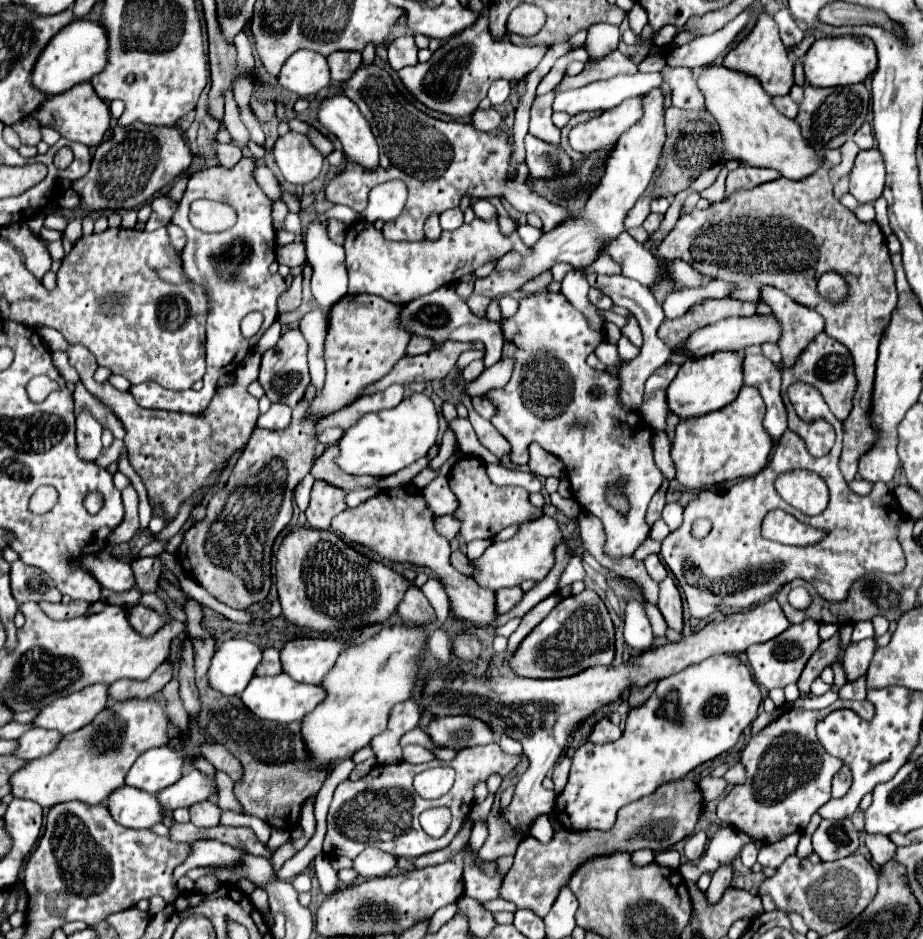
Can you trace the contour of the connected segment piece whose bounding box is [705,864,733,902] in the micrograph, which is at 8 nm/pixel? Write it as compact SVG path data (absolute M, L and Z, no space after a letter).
M723 864L721 868L717 868L715 874L713 874L713 880L711 880L711 886L709 886L707 892L705 892L705 894L707 894L707 900L711 900L711 902L719 900L719 896L723 894L723 890L729 888L731 878L733 878L733 868L731 868L731 864Z

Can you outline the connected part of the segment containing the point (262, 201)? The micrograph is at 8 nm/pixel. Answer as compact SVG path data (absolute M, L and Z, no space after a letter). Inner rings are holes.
M243 156L243 160L239 160L239 164L231 170L213 166L213 168L195 172L189 178L187 190L175 212L177 214L175 224L181 226L183 232L187 234L187 244L181 252L183 272L189 280L193 280L195 284L201 284L207 290L207 300L209 300L205 340L206 372L202 379L203 388L199 392L195 390L173 392L173 390L161 388L155 382L143 382L129 390L141 408L187 412L191 416L205 414L217 390L219 378L227 372L235 372L235 368L225 368L225 366L229 366L233 360L237 360L235 364L239 366L237 354L241 354L241 362L243 362L243 358L251 352L251 348L257 346L263 332L277 320L277 314L279 314L277 300L281 294L285 294L287 286L281 276L275 276L269 272L269 264L275 260L275 230L273 230L273 218L271 218L273 200L265 196L265 192L255 180L257 166L259 164L253 156ZM197 198L211 198L211 200L233 206L237 212L237 224L231 230L217 232L217 234L195 230L187 214L189 214L189 204ZM253 310L261 312L265 320L263 320L261 330L253 338L245 338L239 330L239 324Z

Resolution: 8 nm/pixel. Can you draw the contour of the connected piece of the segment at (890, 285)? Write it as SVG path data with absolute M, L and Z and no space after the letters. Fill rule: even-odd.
M821 168L815 172L815 176L809 176L807 180L793 182L793 180L771 180L765 184L759 184L755 188L739 188L731 196L723 198L721 202L711 204L707 210L693 210L689 214L683 214L675 228L669 232L669 236L661 242L657 256L663 256L665 260L681 258L689 262L693 268L697 268L703 274L713 276L715 280L733 282L739 286L745 284L769 284L779 290L783 290L789 298L793 298L797 304L803 304L815 312L819 312L825 318L825 334L841 342L853 356L855 364L855 376L857 376L857 390L853 394L853 408L849 412L849 418L843 422L843 452L839 460L839 468L845 476L845 480L853 480L857 474L857 464L863 454L867 454L873 444L879 440L879 430L873 424L871 416L871 392L875 384L875 362L877 362L877 348L883 330L889 324L889 316L897 304L897 292L895 292L895 272L891 264L891 254L887 248L887 240L883 240L883 232L877 226L877 222L861 222L849 208L845 208L835 196L833 186L827 176L827 168ZM829 268L839 268L841 274L845 274L845 280L849 284L849 300L843 306L833 306L817 296L817 280L823 272Z

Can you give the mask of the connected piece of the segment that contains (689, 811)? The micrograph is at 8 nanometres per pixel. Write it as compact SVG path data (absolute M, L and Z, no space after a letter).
M691 778L675 780L675 784L663 784L651 796L627 804L619 810L619 820L611 832L571 832L555 830L551 842L543 844L533 836L526 836L518 845L511 872L501 884L501 898L517 904L517 908L533 910L545 918L551 910L559 890L567 886L573 872L595 856L611 856L615 852L635 852L649 848L655 854L671 848L679 840L687 838L703 812L703 792Z

